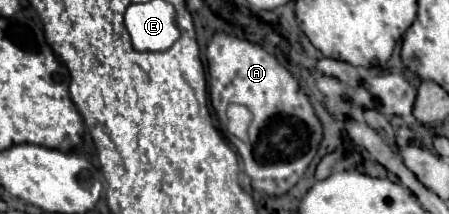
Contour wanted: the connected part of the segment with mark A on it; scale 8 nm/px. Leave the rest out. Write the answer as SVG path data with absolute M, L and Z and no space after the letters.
M216 33L208 43L206 59L208 59L208 75L210 75L210 101L212 107L216 109L216 115L222 119L230 103L244 105L254 115L254 121L250 125L250 139L248 139L248 143L252 145L252 159L242 159L244 173L252 179L252 187L256 191L264 191L266 195L276 195L276 197L286 195L288 189L292 189L298 183L298 179L304 175L306 167L310 165L322 141L322 125L308 97L302 93L298 81L290 75L288 69L284 69L262 47L252 45L246 39L232 37L228 33Z

